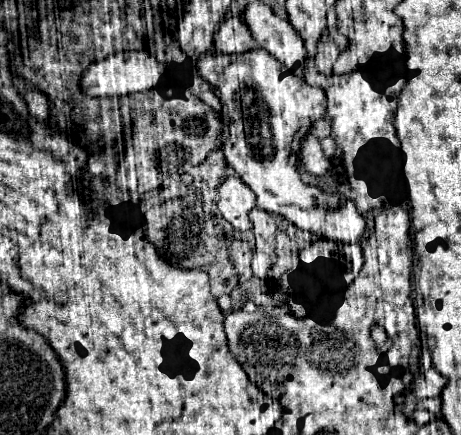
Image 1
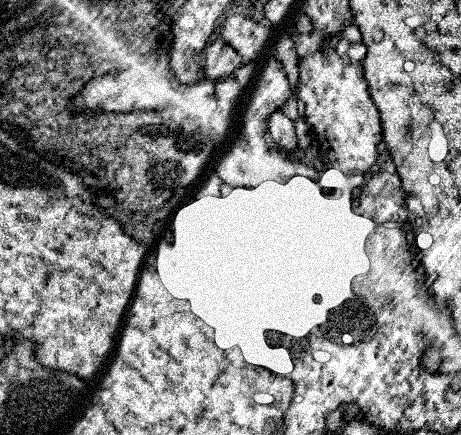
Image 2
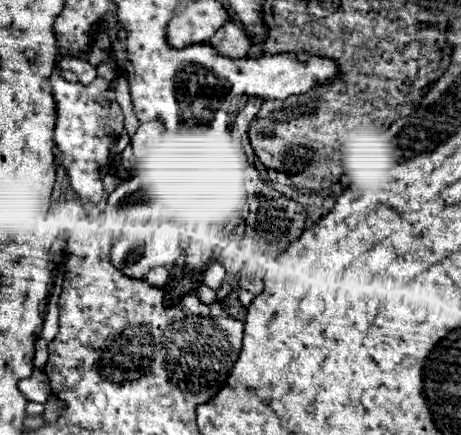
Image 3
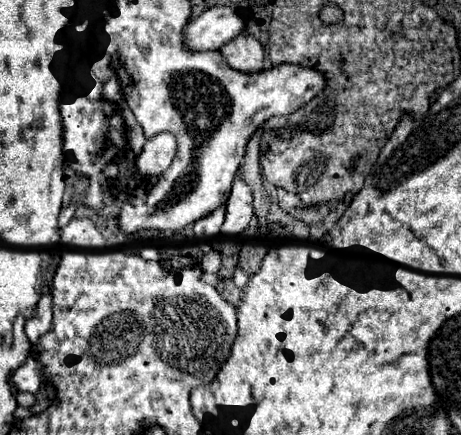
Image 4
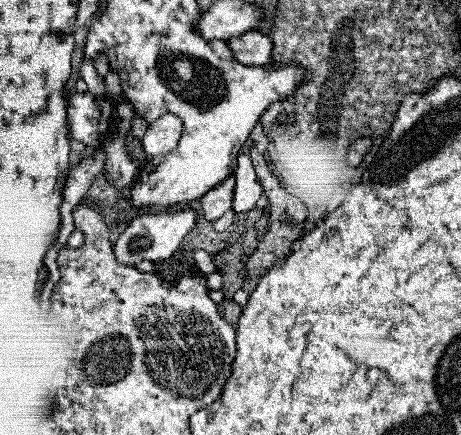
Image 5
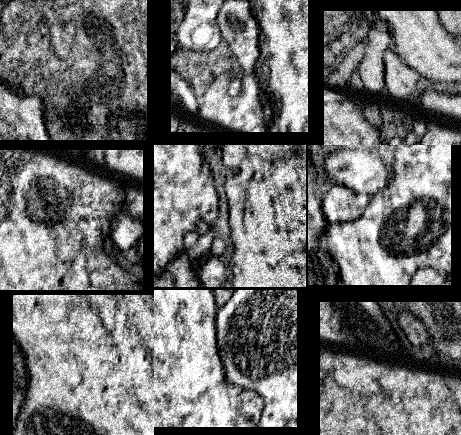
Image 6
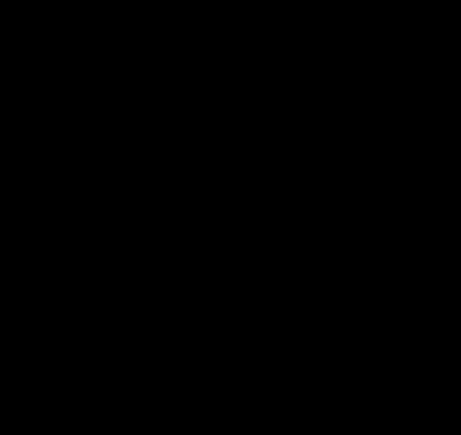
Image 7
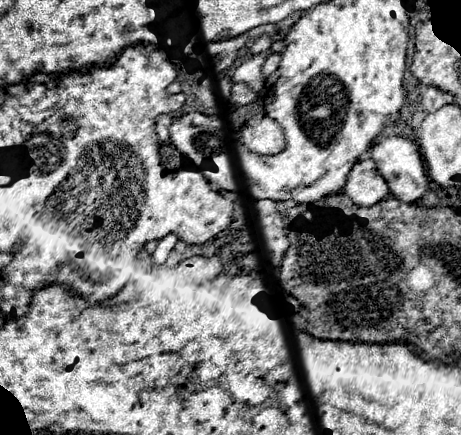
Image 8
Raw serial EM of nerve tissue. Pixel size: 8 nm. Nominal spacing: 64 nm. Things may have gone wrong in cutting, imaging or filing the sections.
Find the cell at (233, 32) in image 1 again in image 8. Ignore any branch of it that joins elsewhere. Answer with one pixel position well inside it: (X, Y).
(364, 188)

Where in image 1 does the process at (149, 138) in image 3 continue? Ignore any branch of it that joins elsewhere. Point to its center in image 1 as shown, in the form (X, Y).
(310, 155)

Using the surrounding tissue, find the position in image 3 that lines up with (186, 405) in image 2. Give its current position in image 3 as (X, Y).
(300, 411)

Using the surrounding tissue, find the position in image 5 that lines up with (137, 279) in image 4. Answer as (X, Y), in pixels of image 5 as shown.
(135, 296)

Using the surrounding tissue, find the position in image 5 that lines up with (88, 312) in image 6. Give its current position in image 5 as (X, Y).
(389, 321)

